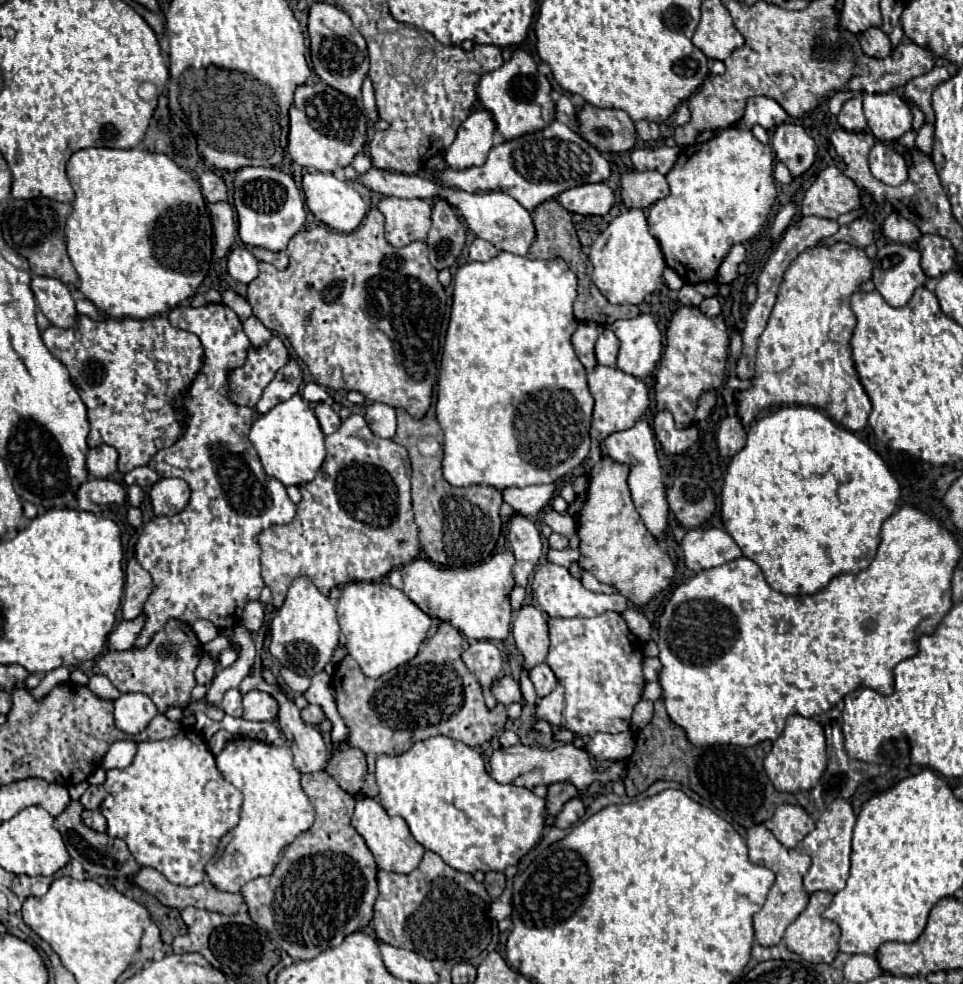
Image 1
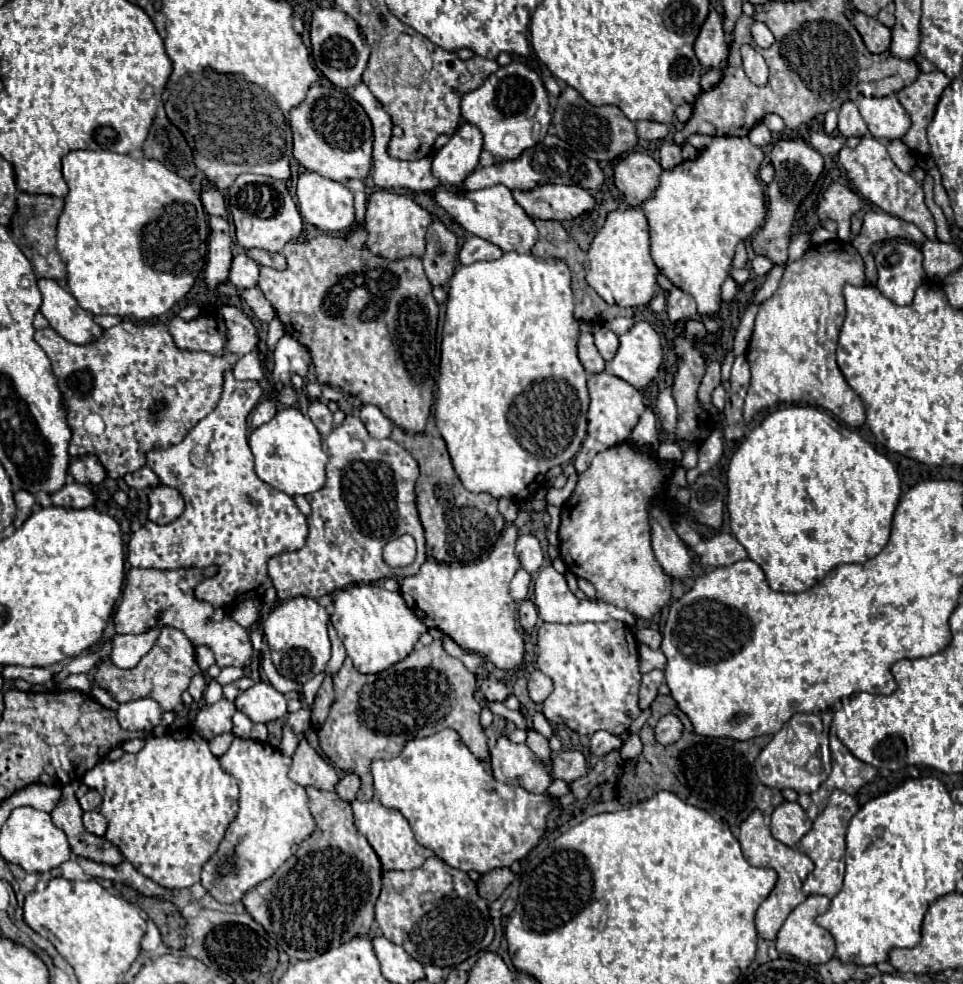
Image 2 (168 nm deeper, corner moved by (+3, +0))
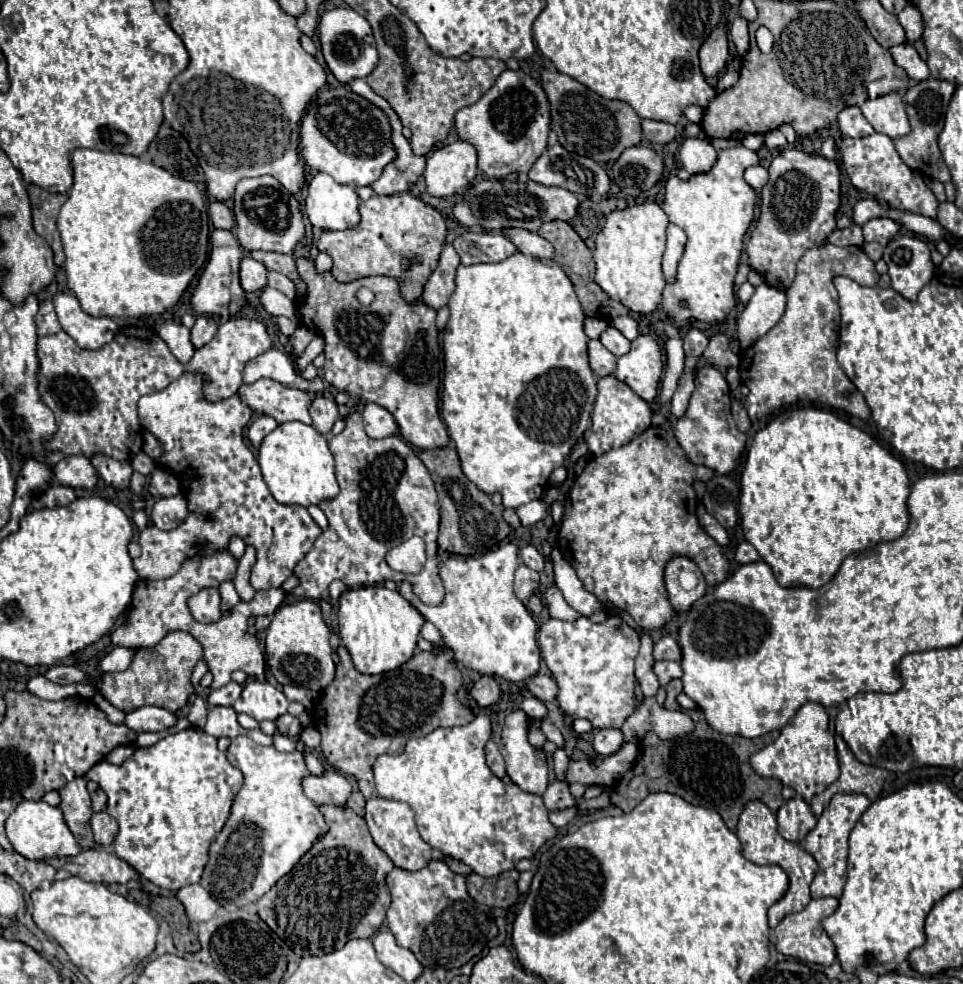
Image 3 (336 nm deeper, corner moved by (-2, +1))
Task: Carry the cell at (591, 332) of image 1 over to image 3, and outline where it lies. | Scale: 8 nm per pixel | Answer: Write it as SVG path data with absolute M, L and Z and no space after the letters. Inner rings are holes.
M593 339L593 341L589 341L589 363L591 363L591 369L595 375L605 377L605 375L611 375L615 371L617 359L613 353L609 353L601 345L599 339Z

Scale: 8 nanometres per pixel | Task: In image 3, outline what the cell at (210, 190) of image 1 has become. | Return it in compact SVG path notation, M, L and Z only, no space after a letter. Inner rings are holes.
M211 199L209 201L209 215L211 215L211 221L215 227L233 229L233 225L235 225L235 217L233 217L231 209L227 207L227 203L223 203L223 201Z

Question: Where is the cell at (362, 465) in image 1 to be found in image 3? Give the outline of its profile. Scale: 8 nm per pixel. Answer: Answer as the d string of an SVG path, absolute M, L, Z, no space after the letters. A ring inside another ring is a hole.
M351 413L345 423L345 429L329 441L341 491L337 497L319 503L319 509L329 519L329 527L317 537L305 559L297 563L295 577L299 585L291 595L297 599L327 599L327 587L335 579L343 581L349 589L381 585L391 579L395 583L409 581L423 603L441 603L443 583L437 575L439 507L427 467L399 435L371 439L363 429L363 417L359 413ZM413 535L419 535L427 545L423 571L417 575L397 573L385 563L389 539L391 547L395 547Z

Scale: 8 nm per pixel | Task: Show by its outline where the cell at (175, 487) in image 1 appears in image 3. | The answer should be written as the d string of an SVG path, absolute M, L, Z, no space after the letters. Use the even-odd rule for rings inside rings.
M173 495L173 497L161 497L155 501L153 511L151 511L151 521L155 527L163 531L171 531L177 525L181 525L187 517L187 501L183 495Z

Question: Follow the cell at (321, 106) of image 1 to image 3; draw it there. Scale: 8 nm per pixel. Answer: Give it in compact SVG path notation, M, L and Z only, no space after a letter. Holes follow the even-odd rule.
M329 87L313 99L301 121L299 153L311 169L329 173L341 185L371 185L395 157L389 119L357 93L345 87Z

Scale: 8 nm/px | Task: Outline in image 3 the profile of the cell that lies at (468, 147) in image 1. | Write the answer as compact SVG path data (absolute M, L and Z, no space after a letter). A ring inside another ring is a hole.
M457 139L427 159L425 183L433 197L453 197L465 191L477 175L477 149L463 139Z

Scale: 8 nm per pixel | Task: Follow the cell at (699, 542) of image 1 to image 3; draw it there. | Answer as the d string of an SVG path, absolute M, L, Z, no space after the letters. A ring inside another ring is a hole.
M741 541L737 545L737 553L735 553L735 561L737 563L753 563L753 561L759 561L759 553L755 551L755 547L747 541Z

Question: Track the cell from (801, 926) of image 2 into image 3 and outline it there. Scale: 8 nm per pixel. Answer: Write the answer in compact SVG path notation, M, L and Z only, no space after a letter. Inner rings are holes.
M823 897L823 899L811 899L811 903L797 913L787 915L777 927L775 927L775 937L777 937L777 951L787 955L787 957L797 957L805 963L819 963L819 965L831 965L835 961L835 945L821 927L821 919L831 915L837 909L837 899L835 897Z

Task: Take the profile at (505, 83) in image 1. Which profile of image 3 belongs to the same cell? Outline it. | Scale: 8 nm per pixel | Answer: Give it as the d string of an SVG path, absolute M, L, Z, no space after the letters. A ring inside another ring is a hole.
M505 69L497 77L495 85L477 103L457 111L455 129L459 139L475 145L479 155L479 169L489 177L527 173L547 147L549 101L537 79L523 73L521 69Z

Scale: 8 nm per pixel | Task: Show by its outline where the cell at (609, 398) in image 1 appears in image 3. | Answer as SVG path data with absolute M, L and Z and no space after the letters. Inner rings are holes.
M613 375L601 377L597 381L597 387L599 387L599 393L597 393L595 407L591 413L593 427L585 439L591 457L599 457L601 453L605 453L609 449L617 449L617 447L629 443L631 439L635 439L637 435L641 435L643 431L647 431L651 427L651 415L653 415L651 405L647 401L643 401L627 383L619 381L617 377L613 377Z

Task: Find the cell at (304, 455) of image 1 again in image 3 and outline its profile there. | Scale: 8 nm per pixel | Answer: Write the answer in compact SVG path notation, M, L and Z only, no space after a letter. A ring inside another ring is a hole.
M301 421L281 423L259 445L257 461L261 465L263 479L279 503L285 505L317 505L323 499L333 499L339 493L335 481L333 455L327 447L327 439L313 427Z

